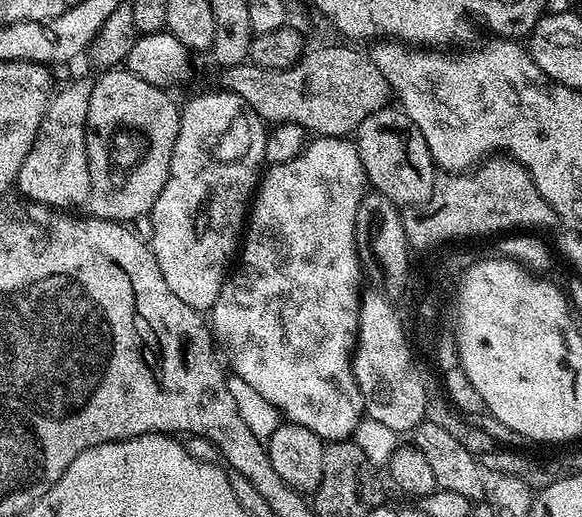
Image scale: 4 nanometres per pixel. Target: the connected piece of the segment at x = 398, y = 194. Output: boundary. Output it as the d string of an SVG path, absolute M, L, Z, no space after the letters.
M386 107L368 114L355 132L355 144L368 184L376 192L387 195L399 207L420 207L429 202L438 179L433 156L419 127L400 108Z

